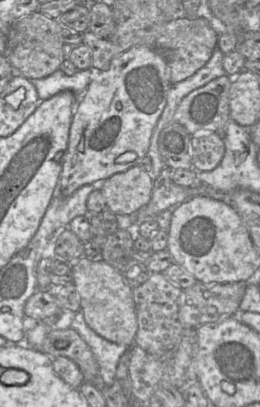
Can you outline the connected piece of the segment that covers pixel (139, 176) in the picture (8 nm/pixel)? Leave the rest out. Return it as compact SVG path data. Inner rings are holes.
M140 166L105 179L99 189L109 210L115 215L136 214L151 199L154 179Z

